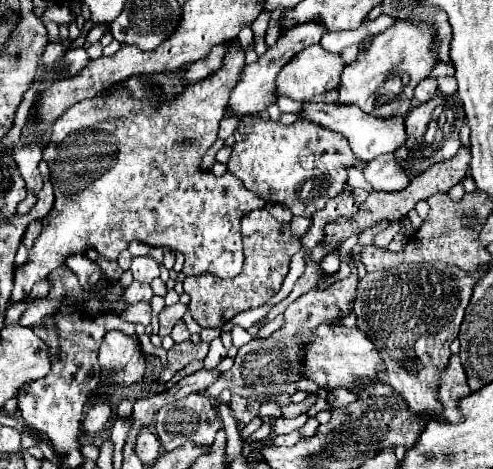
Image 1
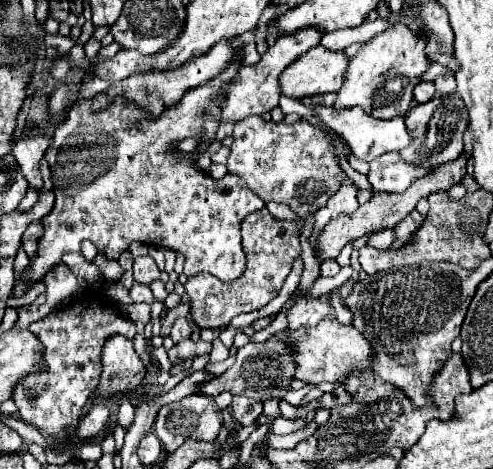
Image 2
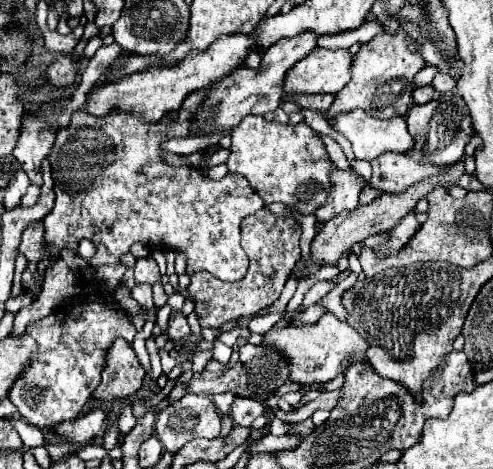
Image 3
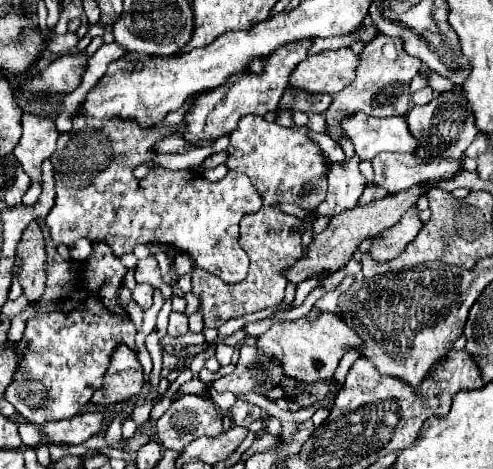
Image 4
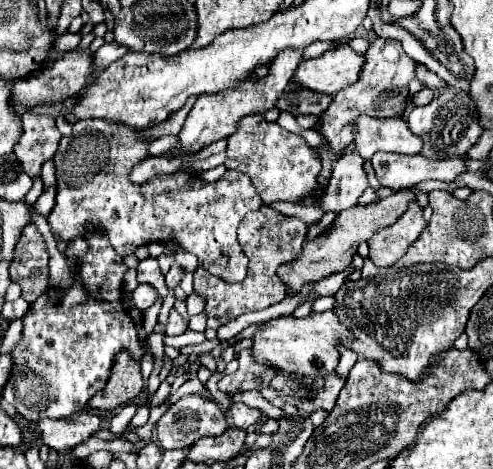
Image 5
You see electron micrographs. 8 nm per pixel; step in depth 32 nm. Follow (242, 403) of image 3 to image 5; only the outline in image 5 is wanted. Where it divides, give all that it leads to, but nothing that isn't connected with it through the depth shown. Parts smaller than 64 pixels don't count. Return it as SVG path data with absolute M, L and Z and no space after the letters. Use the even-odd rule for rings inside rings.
M236 402L236 404L230 408L230 412L232 412L232 426L244 428L244 430L246 430L250 424L256 424L256 422L260 420L260 416L262 416L262 412L260 412L258 408L250 408L250 406L242 404L242 402Z

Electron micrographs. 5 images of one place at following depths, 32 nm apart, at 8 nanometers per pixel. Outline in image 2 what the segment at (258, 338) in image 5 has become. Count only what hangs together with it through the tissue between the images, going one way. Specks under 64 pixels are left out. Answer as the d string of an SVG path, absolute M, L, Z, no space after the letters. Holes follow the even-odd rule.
M334 316L324 318L316 328L308 328L308 330L300 328L290 336L278 334L278 338L290 340L294 344L296 364L298 364L296 378L312 384L322 384L322 382L346 384L348 372L372 370L372 360L376 360L376 356L372 356L372 344L364 340L364 336L356 332L354 326L344 326Z

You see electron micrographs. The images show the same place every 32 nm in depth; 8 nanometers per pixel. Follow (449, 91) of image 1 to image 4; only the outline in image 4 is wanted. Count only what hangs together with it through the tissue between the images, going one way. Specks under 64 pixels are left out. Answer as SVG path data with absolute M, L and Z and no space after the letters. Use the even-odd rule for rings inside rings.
M432 74L430 76L430 88L436 90L436 92L446 92L450 88L454 88L454 84L450 82L450 78L446 76L440 76L440 74Z

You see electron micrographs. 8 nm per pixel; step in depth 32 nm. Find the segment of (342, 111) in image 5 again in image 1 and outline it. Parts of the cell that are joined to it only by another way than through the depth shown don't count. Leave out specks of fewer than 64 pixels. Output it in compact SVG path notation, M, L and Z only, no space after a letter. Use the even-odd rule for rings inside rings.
M400 20L386 32L374 36L368 50L362 50L358 58L342 72L340 104L358 104L372 116L404 116L414 98L414 88L424 80L438 62L440 40L432 22Z

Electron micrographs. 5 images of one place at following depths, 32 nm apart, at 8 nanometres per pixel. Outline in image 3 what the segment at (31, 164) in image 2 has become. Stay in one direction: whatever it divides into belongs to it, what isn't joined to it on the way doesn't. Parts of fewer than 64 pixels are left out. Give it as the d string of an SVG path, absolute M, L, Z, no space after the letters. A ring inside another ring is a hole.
M24 116L22 122L22 132L20 132L20 140L16 142L14 148L14 158L22 164L24 172L28 174L28 180L32 184L42 184L42 174L40 174L40 162L48 156L52 144L54 144L54 130L32 118L32 116Z

